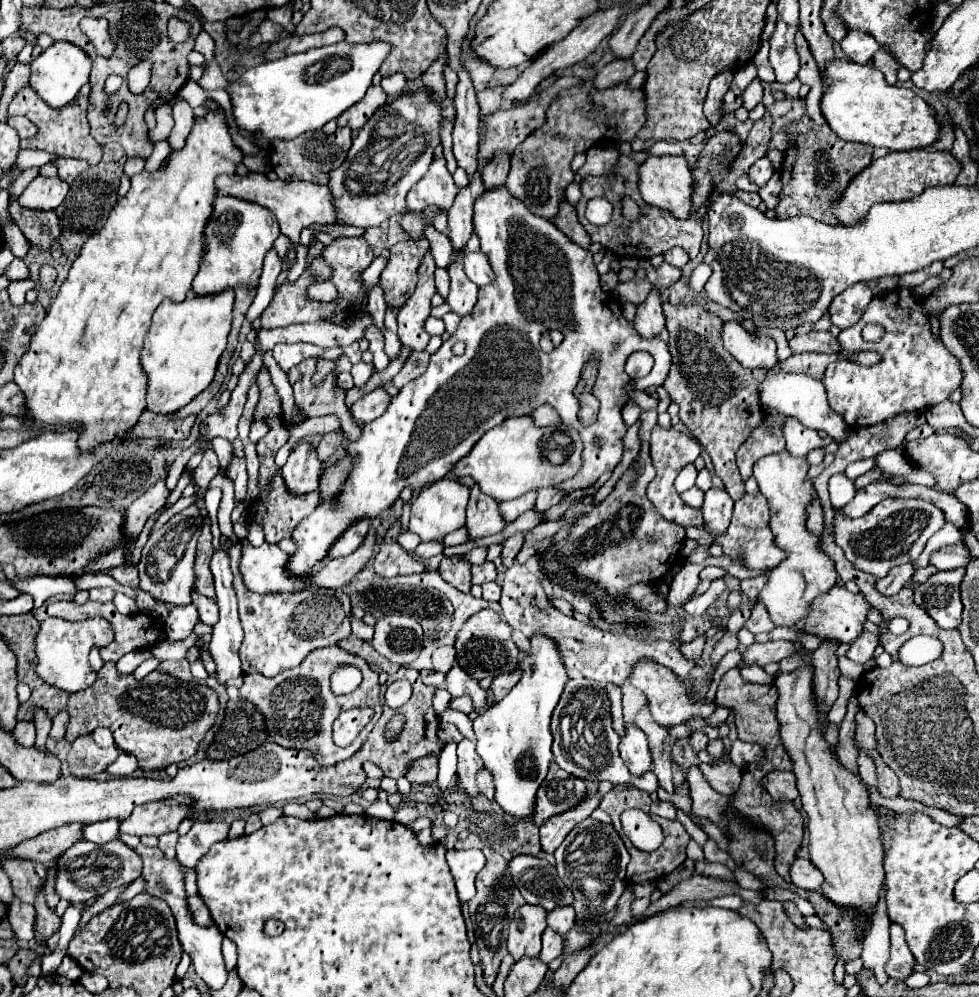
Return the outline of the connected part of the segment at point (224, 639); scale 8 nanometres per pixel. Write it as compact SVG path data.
M218 545L214 549L212 555L212 575L214 575L214 585L216 585L216 603L220 607L220 621L214 625L212 629L212 639L208 643L208 651L216 663L216 679L220 685L226 685L228 679L242 675L240 669L240 659L238 659L238 649L242 645L244 633L240 627L240 619L238 619L238 601L236 601L236 593L232 587L232 569L230 569L230 557L228 557L228 545Z

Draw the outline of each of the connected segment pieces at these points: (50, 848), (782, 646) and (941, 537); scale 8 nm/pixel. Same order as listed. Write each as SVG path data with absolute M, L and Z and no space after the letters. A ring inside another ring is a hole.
M70 823L62 825L58 829L50 829L48 833L42 833L40 837L34 837L32 841L24 841L16 845L6 857L20 857L30 861L42 861L52 863L58 857L62 857L74 843L82 839L82 823Z
M768 641L768 643L754 643L746 649L746 663L748 665L768 665L768 663L780 663L782 659L790 657L796 651L796 647L790 641Z
M944 523L944 527L940 531L936 531L932 537L928 540L923 552L915 561L915 569L923 568L929 565L930 555L940 549L946 547L946 545L952 545L952 543L960 543L962 541L962 531L958 527L954 527L952 523Z

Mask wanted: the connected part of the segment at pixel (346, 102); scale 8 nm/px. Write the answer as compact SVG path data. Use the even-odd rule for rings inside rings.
M346 41L320 47L320 49L308 49L304 53L296 53L292 57L282 57L276 61L268 61L262 65L256 65L248 71L244 71L238 81L232 81L224 91L230 95L232 101L232 115L240 129L246 129L252 133L258 149L266 149L276 139L296 139L300 133L306 131L318 131L322 129L330 119L340 117L348 107L358 103L368 87L372 85L374 73L380 69L384 55L390 53L388 45L372 43L372 45L350 45Z

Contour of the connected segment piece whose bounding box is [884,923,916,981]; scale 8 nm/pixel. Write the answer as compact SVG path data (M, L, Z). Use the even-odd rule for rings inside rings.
M892 923L890 927L890 959L886 963L886 973L892 979L906 981L914 973L914 955L908 949L908 943L904 939L904 929L900 925Z

